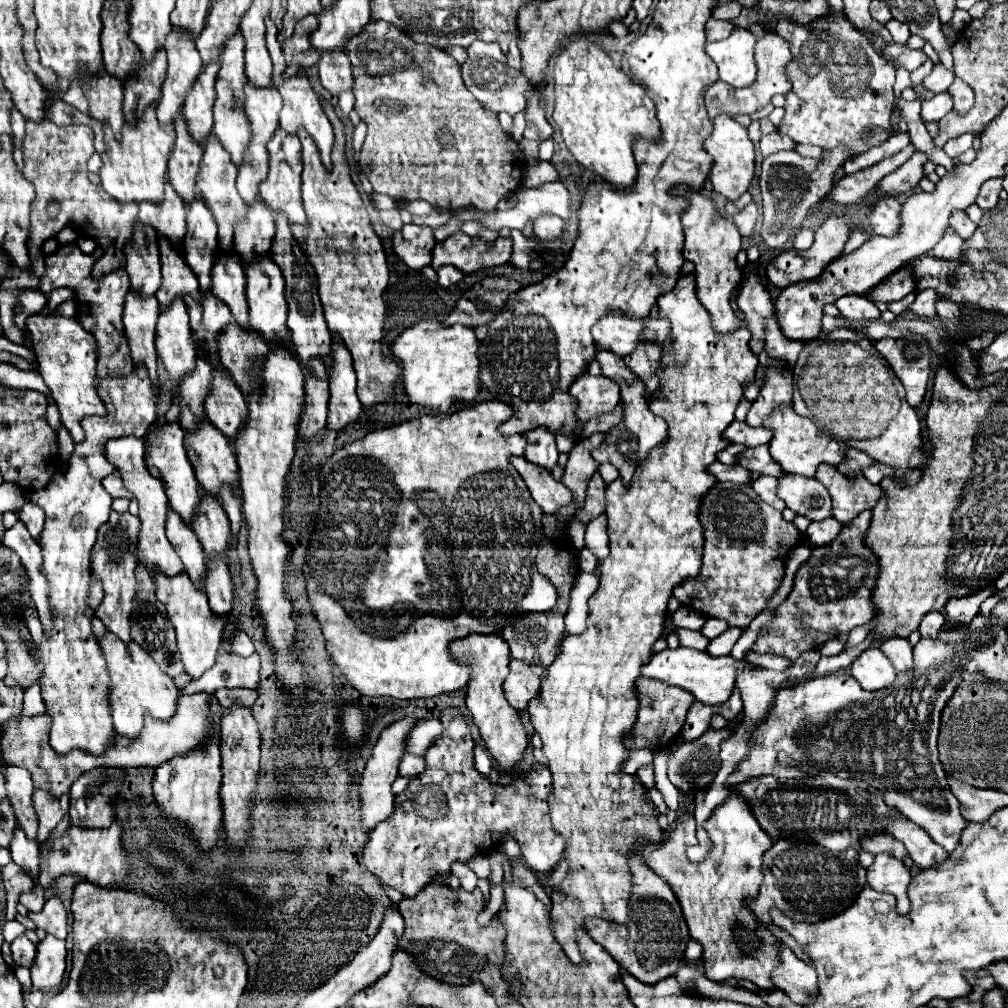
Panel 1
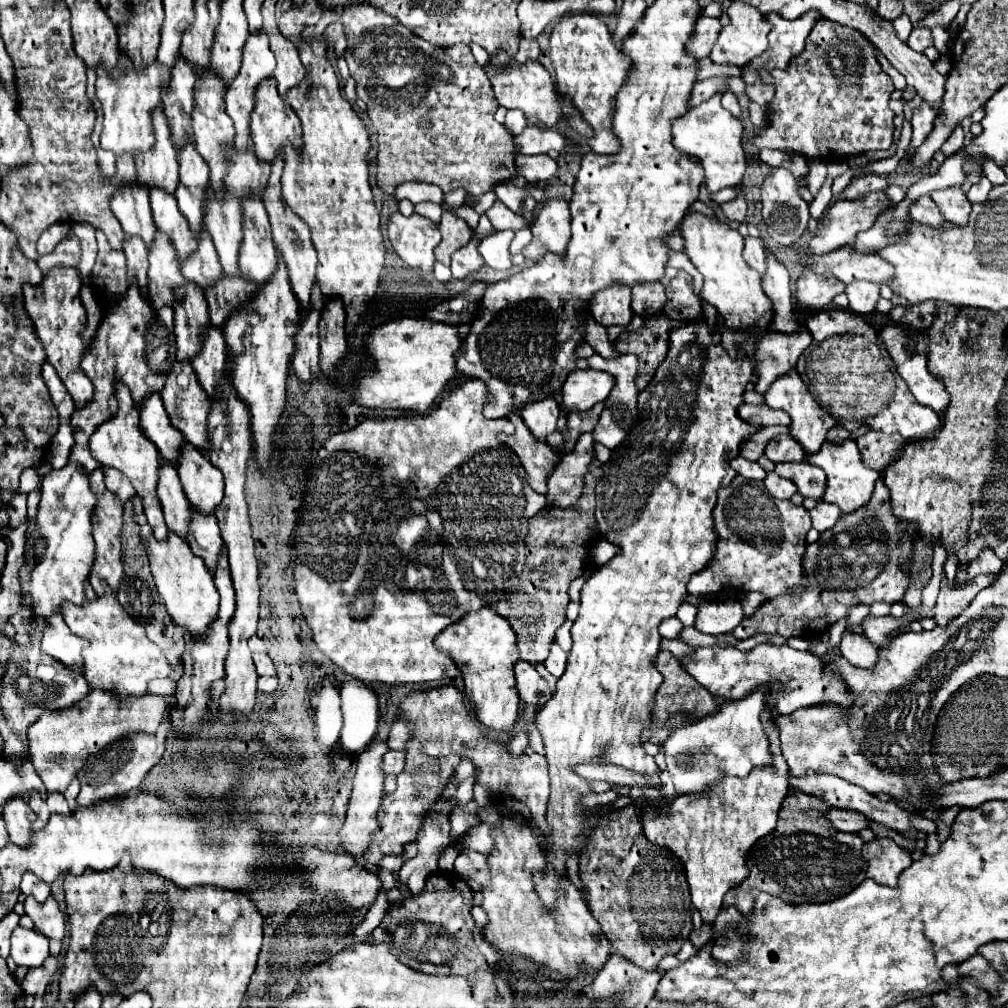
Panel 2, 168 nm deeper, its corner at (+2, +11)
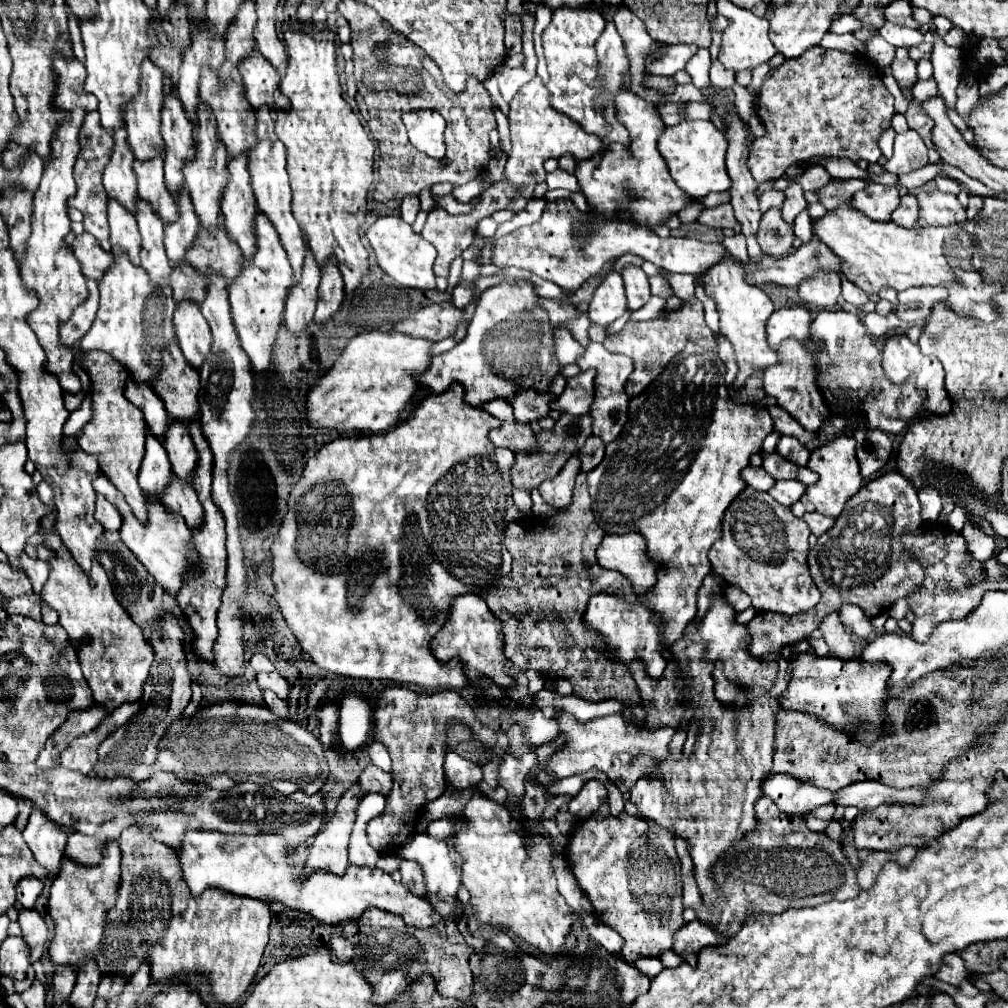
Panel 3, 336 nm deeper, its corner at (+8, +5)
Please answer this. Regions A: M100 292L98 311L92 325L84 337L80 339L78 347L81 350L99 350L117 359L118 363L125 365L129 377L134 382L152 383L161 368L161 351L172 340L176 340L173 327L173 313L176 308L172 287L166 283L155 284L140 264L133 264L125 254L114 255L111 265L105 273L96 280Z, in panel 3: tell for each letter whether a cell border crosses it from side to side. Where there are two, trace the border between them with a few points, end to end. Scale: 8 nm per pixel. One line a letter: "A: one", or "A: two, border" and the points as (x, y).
A: one

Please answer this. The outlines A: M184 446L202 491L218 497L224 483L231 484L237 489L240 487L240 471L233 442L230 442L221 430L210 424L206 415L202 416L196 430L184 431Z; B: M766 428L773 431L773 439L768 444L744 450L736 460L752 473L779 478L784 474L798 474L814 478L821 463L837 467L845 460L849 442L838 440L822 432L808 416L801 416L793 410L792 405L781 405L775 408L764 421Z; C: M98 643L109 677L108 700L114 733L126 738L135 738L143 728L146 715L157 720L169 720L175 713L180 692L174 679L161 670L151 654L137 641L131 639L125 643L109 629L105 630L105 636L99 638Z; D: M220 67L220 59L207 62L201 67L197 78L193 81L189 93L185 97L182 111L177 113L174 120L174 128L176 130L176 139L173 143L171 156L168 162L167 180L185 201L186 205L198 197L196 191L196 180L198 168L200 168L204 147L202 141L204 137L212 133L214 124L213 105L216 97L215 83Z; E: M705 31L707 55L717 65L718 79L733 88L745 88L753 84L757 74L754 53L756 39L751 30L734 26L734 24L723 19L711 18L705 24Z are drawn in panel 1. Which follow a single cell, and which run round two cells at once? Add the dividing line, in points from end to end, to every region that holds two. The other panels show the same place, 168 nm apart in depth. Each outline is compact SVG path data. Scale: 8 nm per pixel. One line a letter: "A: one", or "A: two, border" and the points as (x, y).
A: one
B: two, border (768, 443), (770, 455), (781, 466), (784, 473)
C: one
D: two, border (182, 111), (188, 131), (201, 143)
E: two, border (734, 26), (724, 38), (706, 43)

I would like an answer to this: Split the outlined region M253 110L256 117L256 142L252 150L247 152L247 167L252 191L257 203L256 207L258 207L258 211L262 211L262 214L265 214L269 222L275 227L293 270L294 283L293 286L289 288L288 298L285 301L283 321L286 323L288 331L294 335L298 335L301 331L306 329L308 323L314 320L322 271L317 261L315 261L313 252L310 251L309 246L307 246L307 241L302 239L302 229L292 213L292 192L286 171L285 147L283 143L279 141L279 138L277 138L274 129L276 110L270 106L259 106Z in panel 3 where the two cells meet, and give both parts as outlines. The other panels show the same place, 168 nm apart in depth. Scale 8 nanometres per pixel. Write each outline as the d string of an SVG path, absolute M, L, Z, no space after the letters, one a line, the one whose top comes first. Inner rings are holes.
M259 106L253 109L256 117L255 135L256 142L252 150L247 152L248 171L252 191L256 200L258 211L262 211L269 222L273 224L281 241L289 264L292 267L294 280L299 280L305 260L307 241L302 239L302 229L292 213L292 192L289 177L286 171L285 147L277 134L275 134L274 120L275 109L270 106Z
M306 246L305 260L299 280L294 280L285 301L284 322L288 331L298 335L314 320L321 269Z

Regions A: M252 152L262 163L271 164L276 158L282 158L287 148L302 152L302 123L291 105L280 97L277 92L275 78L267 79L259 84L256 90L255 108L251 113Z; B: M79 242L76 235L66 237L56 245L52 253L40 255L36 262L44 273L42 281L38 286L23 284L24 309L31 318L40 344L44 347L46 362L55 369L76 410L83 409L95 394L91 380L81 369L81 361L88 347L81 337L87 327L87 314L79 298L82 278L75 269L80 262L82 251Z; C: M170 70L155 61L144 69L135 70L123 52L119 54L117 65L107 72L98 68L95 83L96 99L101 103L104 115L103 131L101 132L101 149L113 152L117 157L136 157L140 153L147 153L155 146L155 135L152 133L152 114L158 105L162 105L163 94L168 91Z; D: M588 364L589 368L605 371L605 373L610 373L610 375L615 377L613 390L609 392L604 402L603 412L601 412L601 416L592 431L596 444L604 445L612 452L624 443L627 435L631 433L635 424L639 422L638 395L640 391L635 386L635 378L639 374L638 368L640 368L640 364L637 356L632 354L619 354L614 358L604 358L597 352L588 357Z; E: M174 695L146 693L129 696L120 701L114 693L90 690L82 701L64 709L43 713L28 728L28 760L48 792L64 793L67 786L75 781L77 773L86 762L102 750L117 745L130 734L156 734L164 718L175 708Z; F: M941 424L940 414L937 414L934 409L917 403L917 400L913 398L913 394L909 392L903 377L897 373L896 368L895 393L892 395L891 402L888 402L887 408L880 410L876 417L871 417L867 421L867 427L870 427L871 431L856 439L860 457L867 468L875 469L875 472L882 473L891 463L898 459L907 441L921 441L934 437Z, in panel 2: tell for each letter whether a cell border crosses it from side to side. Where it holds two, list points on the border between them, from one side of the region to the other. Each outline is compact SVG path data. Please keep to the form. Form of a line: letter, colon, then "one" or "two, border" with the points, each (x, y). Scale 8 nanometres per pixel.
A: one
B: two, border (74, 268), (66, 265), (57, 265), (44, 274)
C: one
D: one
E: one
F: two, border (871, 430), (897, 433), (906, 441)

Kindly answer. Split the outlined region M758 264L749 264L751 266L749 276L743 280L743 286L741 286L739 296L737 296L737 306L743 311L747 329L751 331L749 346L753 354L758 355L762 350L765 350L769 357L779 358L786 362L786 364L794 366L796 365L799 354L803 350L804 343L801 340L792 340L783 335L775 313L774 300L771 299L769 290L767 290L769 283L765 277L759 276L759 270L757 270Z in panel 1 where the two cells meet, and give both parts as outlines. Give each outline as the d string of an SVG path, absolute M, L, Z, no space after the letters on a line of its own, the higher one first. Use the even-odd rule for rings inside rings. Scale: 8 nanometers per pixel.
M749 264L749 276L743 280L743 286L737 296L737 306L743 311L747 329L751 331L749 346L756 355L764 350L765 321L775 313L774 300L767 290L769 283L765 277L759 276L758 264Z
M776 313L766 319L764 332L764 350L769 357L779 358L792 366L796 365L804 343L801 340L792 340L783 335Z

